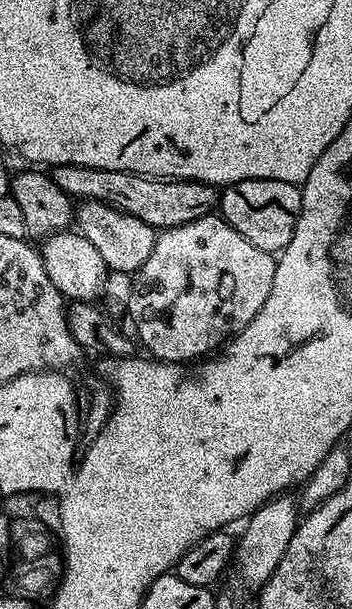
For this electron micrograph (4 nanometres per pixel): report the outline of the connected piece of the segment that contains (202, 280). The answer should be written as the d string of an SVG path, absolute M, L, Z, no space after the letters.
M219 215L162 230L155 238L149 259L145 259L142 269L130 278L131 294L127 297L126 312L131 313L131 321L148 349L146 352L157 361L191 363L218 350L265 307L265 299L269 299L269 290L273 287L276 260L276 254L253 247L241 231L233 231Z

